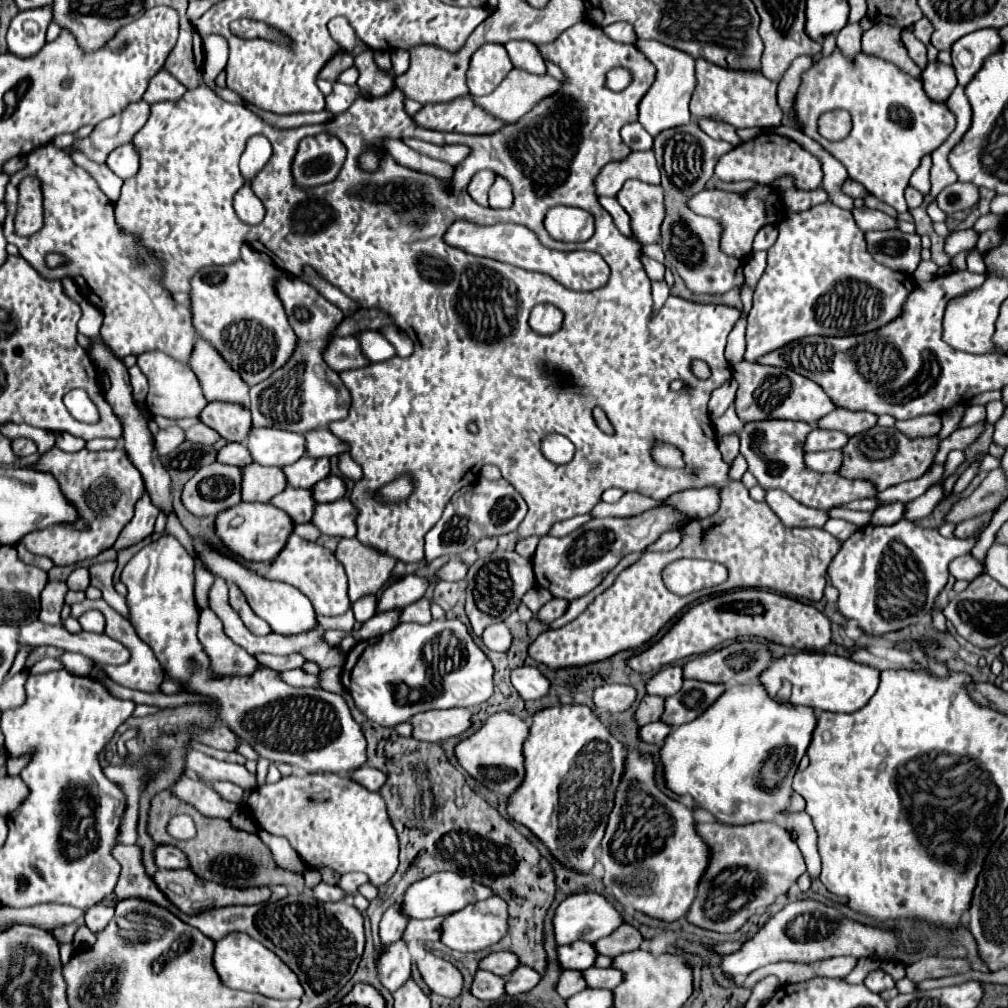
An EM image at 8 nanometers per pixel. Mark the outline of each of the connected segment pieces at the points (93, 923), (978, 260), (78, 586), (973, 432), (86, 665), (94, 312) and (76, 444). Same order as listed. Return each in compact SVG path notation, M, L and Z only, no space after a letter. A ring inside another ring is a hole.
M93 905L87 913L85 913L85 925L91 931L99 931L107 925L107 921L111 921L115 913L115 907L105 907L105 905Z
M973 249L967 257L967 271L971 273L985 273L985 263L983 263L983 257L977 249Z
M85 567L75 569L75 571L67 577L67 585L69 585L69 589L73 589L73 591L83 591L83 589L87 589L87 587L89 587L89 571L87 571Z
M979 421L979 423L975 423L973 427L953 431L947 439L943 439L943 441L939 443L939 451L937 451L937 455L935 455L935 463L943 465L949 451L953 451L953 449L965 451L965 449L967 449L967 447L969 447L969 445L983 433L983 429L985 429L985 421Z
M63 653L59 661L63 661L65 667L75 675L89 675L89 671L93 669L93 661L81 653Z
M87 299L80 303L82 316L77 324L79 333L89 337L96 338L100 336L100 328L103 322L103 314L99 308L91 305Z
M57 435L57 447L61 451L79 451L85 447L85 441L77 439L73 435Z

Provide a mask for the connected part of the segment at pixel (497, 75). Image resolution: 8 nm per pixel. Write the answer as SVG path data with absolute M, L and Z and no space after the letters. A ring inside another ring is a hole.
M481 45L481 49L473 53L467 71L470 94L484 96L493 93L512 69L511 59L503 45Z

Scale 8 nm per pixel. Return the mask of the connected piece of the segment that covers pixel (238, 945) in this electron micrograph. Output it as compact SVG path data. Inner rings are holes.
M233 931L227 937L217 941L215 947L215 969L221 977L221 981L231 987L231 989L241 989L241 991L251 991L259 993L271 999L293 999L303 995L303 987L297 979L297 975L265 945L249 937L247 933Z

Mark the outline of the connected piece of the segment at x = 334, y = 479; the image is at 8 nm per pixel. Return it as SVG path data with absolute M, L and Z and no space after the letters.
M329 475L327 479L319 481L319 485L315 485L313 489L313 497L317 503L329 503L329 501L337 501L341 497L345 497L347 487L345 481L337 475Z

